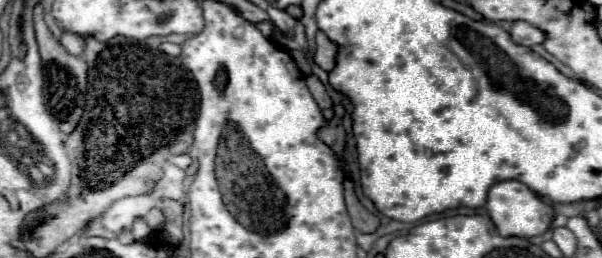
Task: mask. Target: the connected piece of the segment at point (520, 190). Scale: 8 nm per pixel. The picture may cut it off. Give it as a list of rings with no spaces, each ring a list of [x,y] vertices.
[[[503,180],[503,182],[493,184],[489,190],[489,198],[487,198],[487,212],[489,212],[495,228],[499,230],[499,234],[505,234],[505,236],[517,234],[523,238],[541,236],[555,218],[553,208],[549,204],[545,204],[537,194],[533,194],[519,180]]]

